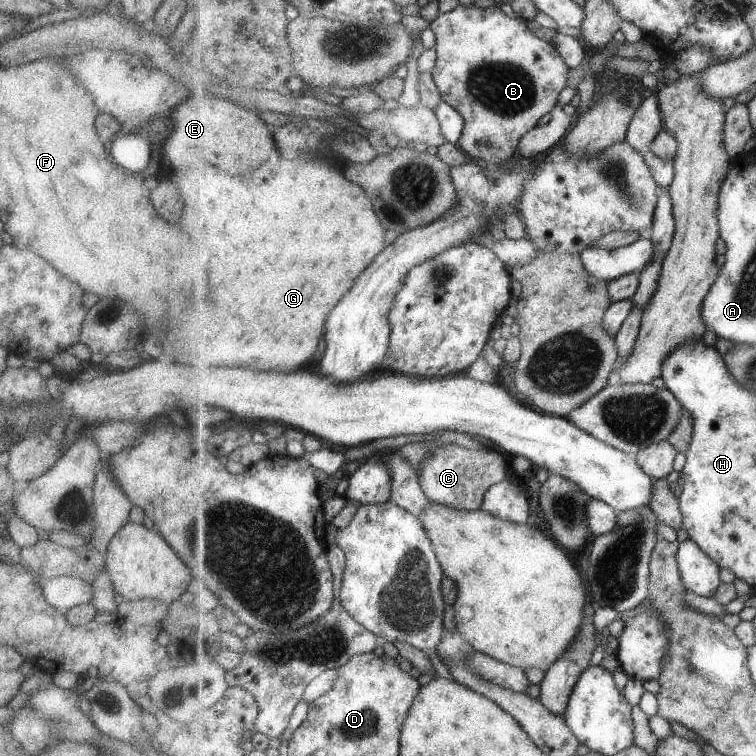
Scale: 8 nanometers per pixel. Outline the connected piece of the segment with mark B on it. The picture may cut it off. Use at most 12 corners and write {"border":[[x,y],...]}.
{"border":[[499,4],[431,21],[458,145],[499,165],[557,106],[552,42]]}

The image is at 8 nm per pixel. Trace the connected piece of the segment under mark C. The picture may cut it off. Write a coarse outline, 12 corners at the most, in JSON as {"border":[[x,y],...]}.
{"border":[[447,444],[421,466],[430,500],[479,510],[507,478],[499,452]]}

